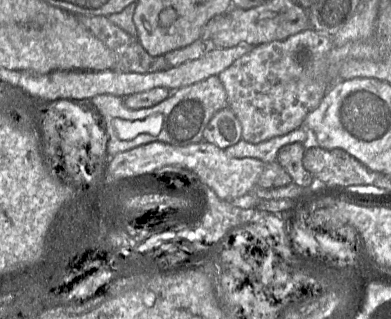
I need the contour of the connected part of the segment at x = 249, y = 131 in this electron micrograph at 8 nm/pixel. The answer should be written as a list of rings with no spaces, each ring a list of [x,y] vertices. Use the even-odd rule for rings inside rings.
[[[308,28],[284,40],[255,46],[218,75],[227,94],[227,105],[241,123],[243,140],[258,144],[285,135],[303,124],[305,117],[318,108],[330,88],[325,58],[333,46],[331,36]]]

